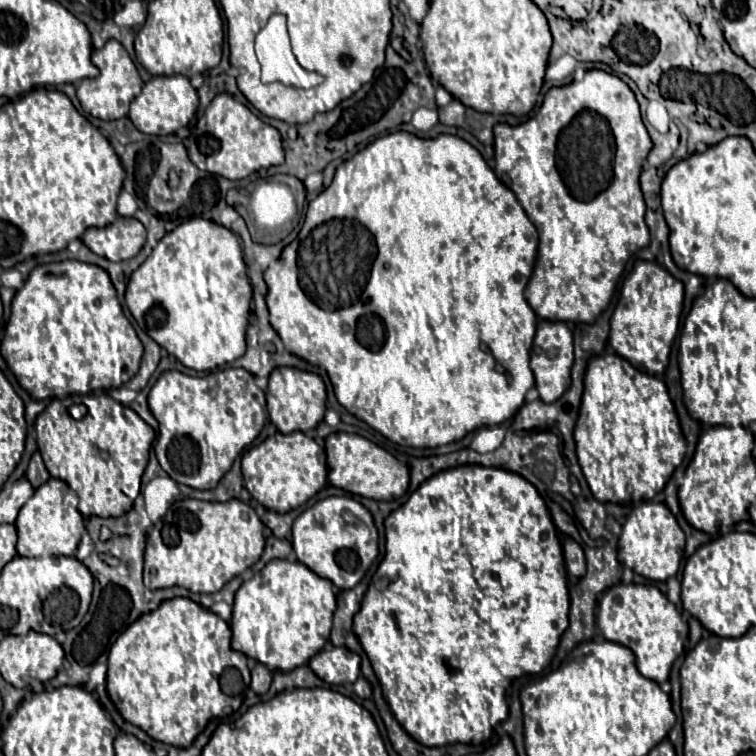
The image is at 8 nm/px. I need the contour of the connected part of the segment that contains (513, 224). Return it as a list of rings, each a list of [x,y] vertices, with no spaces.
[[[393,132],[377,138],[337,168],[329,188],[325,188],[315,200],[309,202],[305,224],[295,242],[285,246],[281,256],[265,270],[265,282],[269,286],[267,308],[271,314],[271,326],[283,340],[287,352],[327,372],[339,404],[347,408],[355,418],[367,422],[373,430],[401,446],[443,446],[461,440],[465,434],[479,426],[495,426],[509,420],[523,406],[527,390],[535,384],[533,372],[529,368],[529,350],[535,336],[537,316],[527,304],[523,290],[529,282],[529,274],[537,258],[537,244],[537,228],[519,206],[515,194],[497,180],[493,170],[485,164],[483,156],[471,144],[449,134],[441,134],[433,140],[423,140],[409,132]]]

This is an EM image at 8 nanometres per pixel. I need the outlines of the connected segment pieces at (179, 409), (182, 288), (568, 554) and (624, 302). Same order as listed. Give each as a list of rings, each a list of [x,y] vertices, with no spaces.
[[[223,368],[207,376],[187,376],[177,370],[163,372],[149,392],[149,408],[159,422],[159,438],[155,454],[161,468],[179,484],[195,490],[213,490],[225,472],[233,466],[235,458],[259,436],[265,420],[265,392],[255,384],[253,374],[243,368]]]
[[[191,218],[179,224],[173,232],[165,234],[153,248],[151,256],[133,272],[127,286],[125,304],[137,324],[183,366],[197,372],[207,372],[245,354],[245,330],[251,296],[253,288],[247,278],[239,238],[211,220]]]
[[[563,538],[563,554],[565,554],[565,564],[567,564],[567,572],[573,578],[583,578],[585,574],[585,556],[583,550],[577,542],[573,542],[571,538]]]
[[[639,260],[633,272],[623,282],[621,298],[611,316],[609,344],[621,358],[627,358],[637,370],[651,376],[663,376],[671,344],[679,330],[679,318],[683,310],[683,284],[675,280],[663,266],[655,262]]]

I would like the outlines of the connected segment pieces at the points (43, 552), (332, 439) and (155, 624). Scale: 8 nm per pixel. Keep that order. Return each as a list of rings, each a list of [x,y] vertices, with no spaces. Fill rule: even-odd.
[[[51,478],[43,486],[39,486],[35,494],[19,510],[19,516],[15,520],[15,528],[19,534],[19,556],[73,556],[83,534],[83,518],[77,510],[77,502],[77,494],[61,480]]]
[[[335,432],[325,440],[327,452],[327,478],[335,488],[341,488],[349,494],[373,498],[373,500],[397,500],[407,492],[409,486],[409,468],[393,458],[387,450],[377,444],[361,438],[357,434]]]
[[[173,598],[165,600],[151,614],[143,614],[139,620],[135,620],[111,646],[106,689],[111,702],[115,704],[117,712],[125,722],[139,726],[153,740],[171,744],[175,748],[187,748],[203,732],[203,728],[211,718],[221,718],[225,716],[225,712],[229,712],[231,704],[229,696],[243,694],[245,682],[250,681],[251,672],[247,668],[247,656],[231,648],[229,624],[189,598]],[[227,666],[235,666],[244,682],[237,674],[237,670],[229,670],[221,676],[221,672]]]

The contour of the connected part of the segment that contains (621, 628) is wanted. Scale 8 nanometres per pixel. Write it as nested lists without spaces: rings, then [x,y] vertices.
[[[617,584],[605,590],[597,608],[597,628],[605,640],[627,646],[635,654],[637,670],[657,684],[667,682],[671,666],[683,652],[687,640],[687,624],[667,596],[655,586]]]

